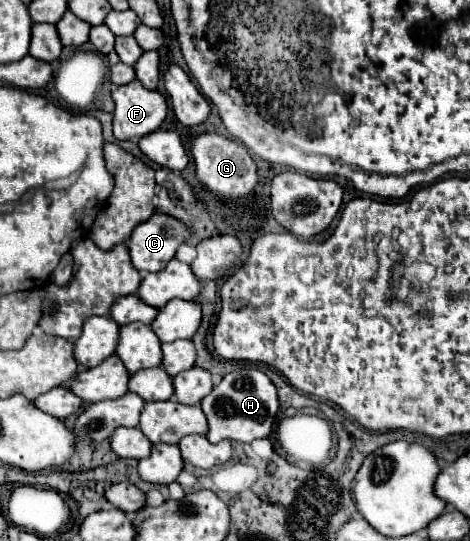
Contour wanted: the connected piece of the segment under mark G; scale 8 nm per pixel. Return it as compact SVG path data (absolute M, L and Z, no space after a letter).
M203 133L197 135L191 143L191 157L195 161L195 175L203 189L211 191L221 201L237 201L253 193L257 185L257 165L253 157L249 155L247 147L215 135L215 133Z

